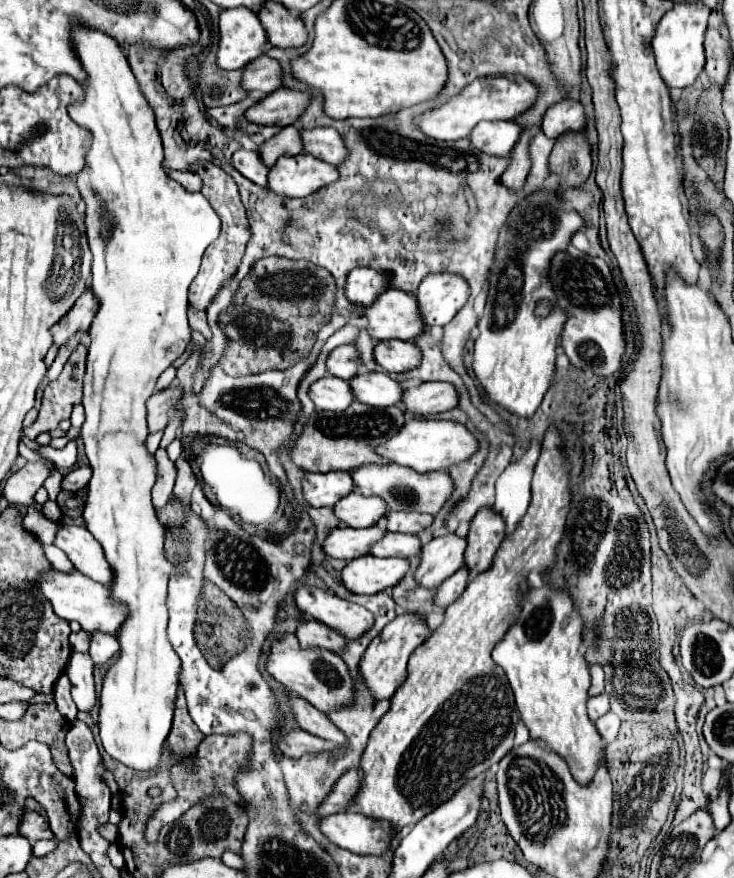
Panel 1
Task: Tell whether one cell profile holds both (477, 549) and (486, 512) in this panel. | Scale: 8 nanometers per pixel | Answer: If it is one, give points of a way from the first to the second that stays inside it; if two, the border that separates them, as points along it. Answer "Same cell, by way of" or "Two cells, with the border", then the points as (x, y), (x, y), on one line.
Same cell, by way of (478, 543)

